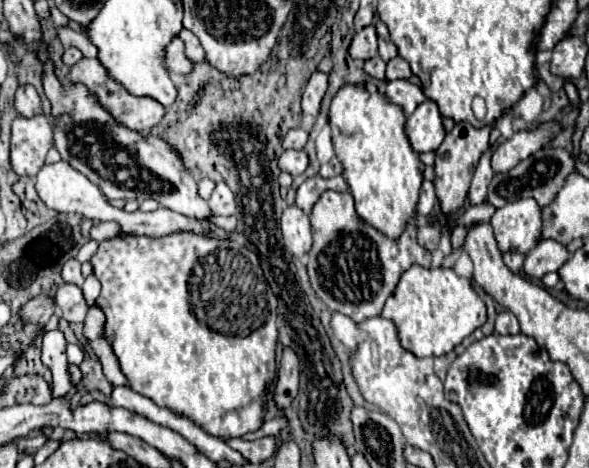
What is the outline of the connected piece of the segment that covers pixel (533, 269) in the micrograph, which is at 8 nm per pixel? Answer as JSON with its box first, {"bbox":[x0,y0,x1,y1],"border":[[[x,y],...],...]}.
{"bbox":[523,240,569,278],"border":[[[541,240],[525,254],[523,272],[529,278],[543,278],[547,272],[557,272],[565,260],[569,260],[569,252],[563,244],[555,240]]]}

